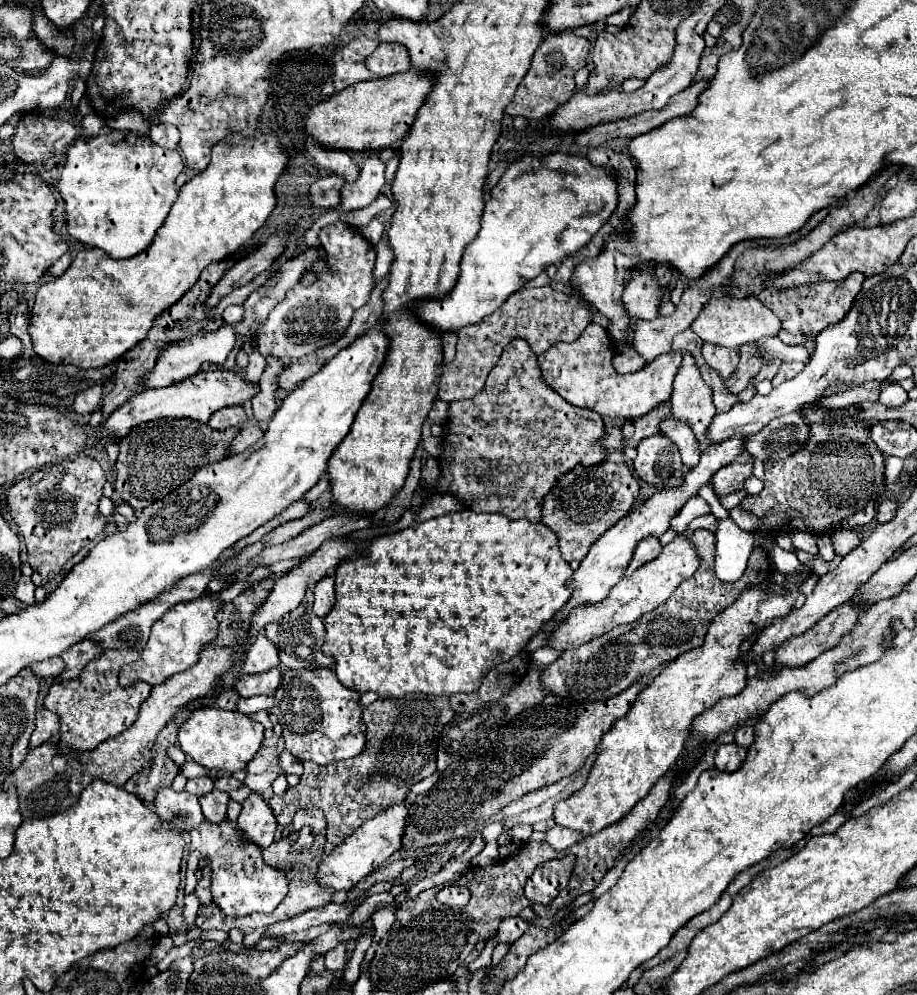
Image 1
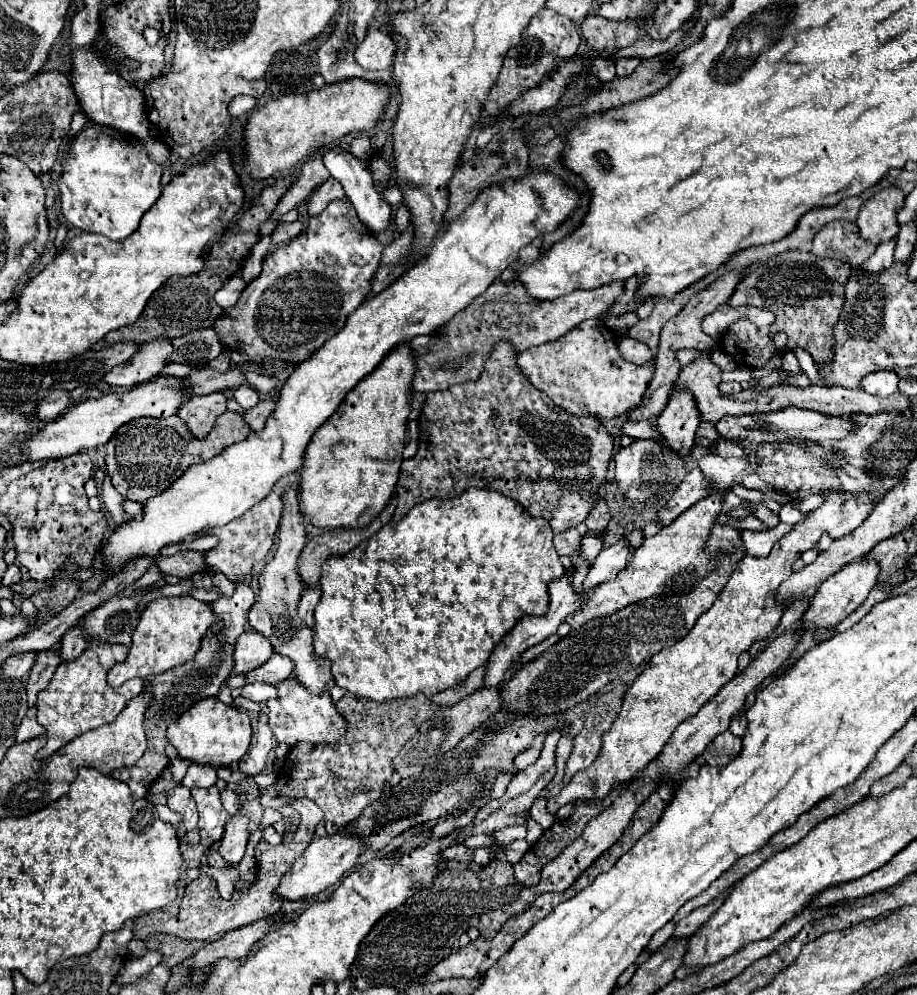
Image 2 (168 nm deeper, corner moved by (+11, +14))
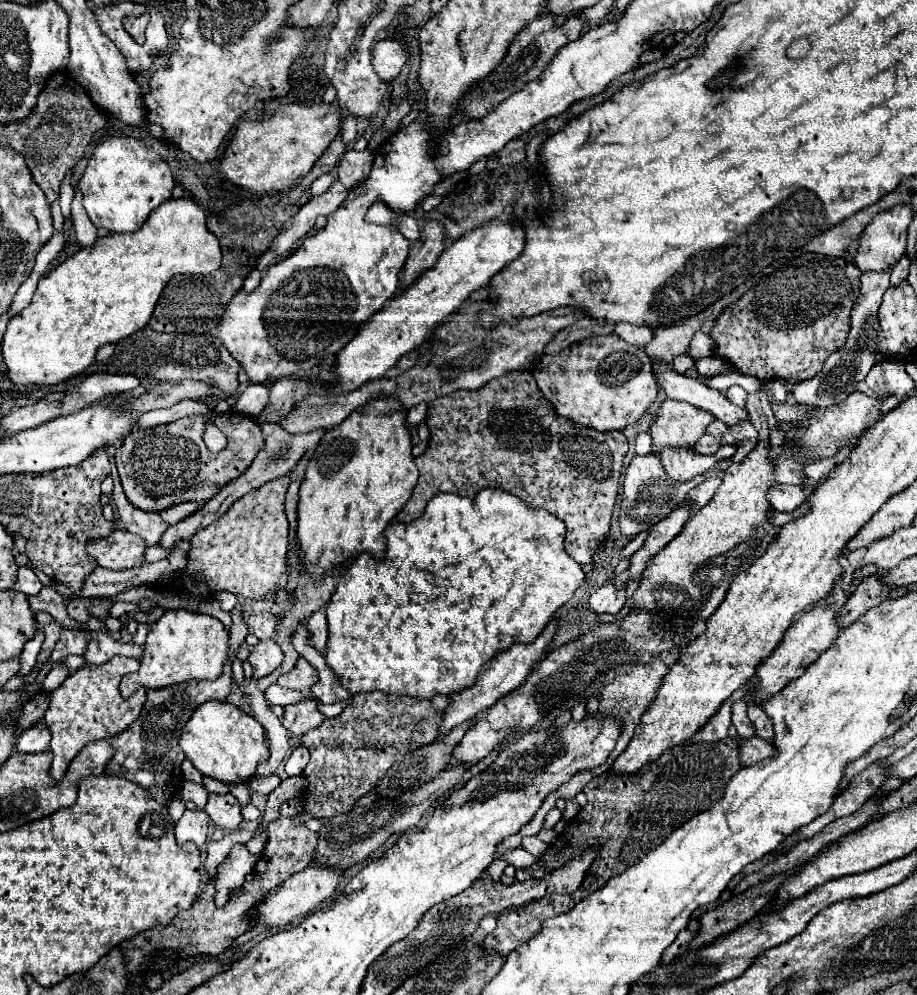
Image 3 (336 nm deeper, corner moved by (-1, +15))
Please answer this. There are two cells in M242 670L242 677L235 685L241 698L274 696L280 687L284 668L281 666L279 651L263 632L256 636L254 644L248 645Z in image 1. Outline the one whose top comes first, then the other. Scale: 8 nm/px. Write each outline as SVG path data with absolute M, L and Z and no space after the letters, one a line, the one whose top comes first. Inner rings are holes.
M261 632L256 636L254 644L248 645L243 659L243 674L258 675L278 666L281 666L279 651Z
M278 666L258 675L242 674L235 685L235 690L241 698L255 697L255 695L274 696L282 683L283 670L282 666Z

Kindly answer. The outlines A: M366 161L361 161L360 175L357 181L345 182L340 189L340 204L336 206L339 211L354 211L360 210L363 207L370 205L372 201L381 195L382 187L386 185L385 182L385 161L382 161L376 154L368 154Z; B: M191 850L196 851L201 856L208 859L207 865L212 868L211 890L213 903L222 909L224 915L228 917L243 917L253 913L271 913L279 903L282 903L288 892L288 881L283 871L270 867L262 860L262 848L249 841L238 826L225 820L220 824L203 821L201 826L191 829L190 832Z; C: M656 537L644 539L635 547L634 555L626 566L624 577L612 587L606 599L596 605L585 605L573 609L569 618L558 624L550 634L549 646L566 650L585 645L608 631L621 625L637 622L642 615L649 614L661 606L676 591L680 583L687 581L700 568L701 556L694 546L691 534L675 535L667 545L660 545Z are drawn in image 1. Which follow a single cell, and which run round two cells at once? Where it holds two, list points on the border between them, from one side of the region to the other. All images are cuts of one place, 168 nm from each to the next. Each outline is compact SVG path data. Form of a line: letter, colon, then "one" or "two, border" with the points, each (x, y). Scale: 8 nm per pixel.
A: one
B: one
C: two, border (663, 547), (656, 556), (642, 564), (628, 576), (624, 576)

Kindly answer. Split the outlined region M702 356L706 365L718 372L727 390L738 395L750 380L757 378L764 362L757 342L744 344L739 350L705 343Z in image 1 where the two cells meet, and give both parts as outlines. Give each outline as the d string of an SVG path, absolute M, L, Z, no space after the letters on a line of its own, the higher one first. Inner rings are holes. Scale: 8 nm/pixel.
M757 342L744 344L739 347L738 366L733 371L732 376L724 382L727 390L730 390L734 395L738 395L743 389L746 389L750 380L753 377L757 378L763 362Z
M711 343L702 346L702 356L706 365L719 373L723 383L732 376L739 362L739 350Z

